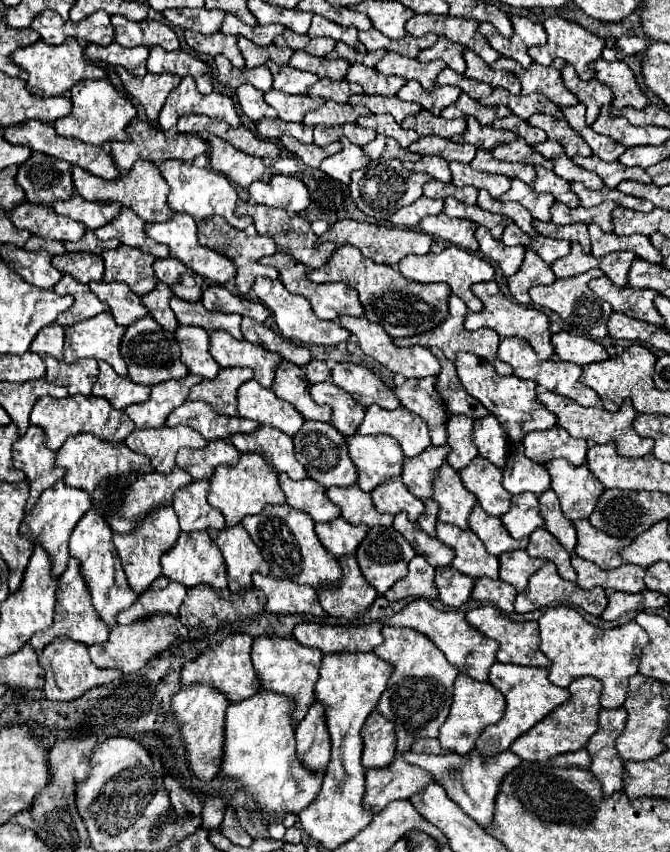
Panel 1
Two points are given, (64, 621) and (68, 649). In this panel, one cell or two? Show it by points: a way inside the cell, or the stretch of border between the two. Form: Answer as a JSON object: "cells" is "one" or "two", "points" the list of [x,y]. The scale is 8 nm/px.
{"cells":"two","points":[[38,652],[41,652],[47,645],[51,644],[51,641],[60,636],[70,637],[88,646]]}

